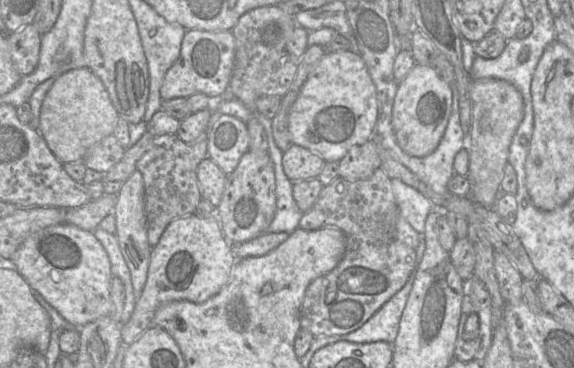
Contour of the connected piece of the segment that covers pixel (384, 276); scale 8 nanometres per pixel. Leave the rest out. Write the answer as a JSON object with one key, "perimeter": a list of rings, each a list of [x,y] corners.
{"perimeter":[[[379,167],[367,179],[349,181],[338,176],[323,186],[312,208],[299,221],[299,228],[317,230],[335,226],[346,236],[346,250],[339,264],[315,278],[307,287],[300,308],[300,327],[314,337],[349,334],[369,320],[407,282],[415,264],[416,249],[398,240],[395,234],[398,206],[391,179]]]}

